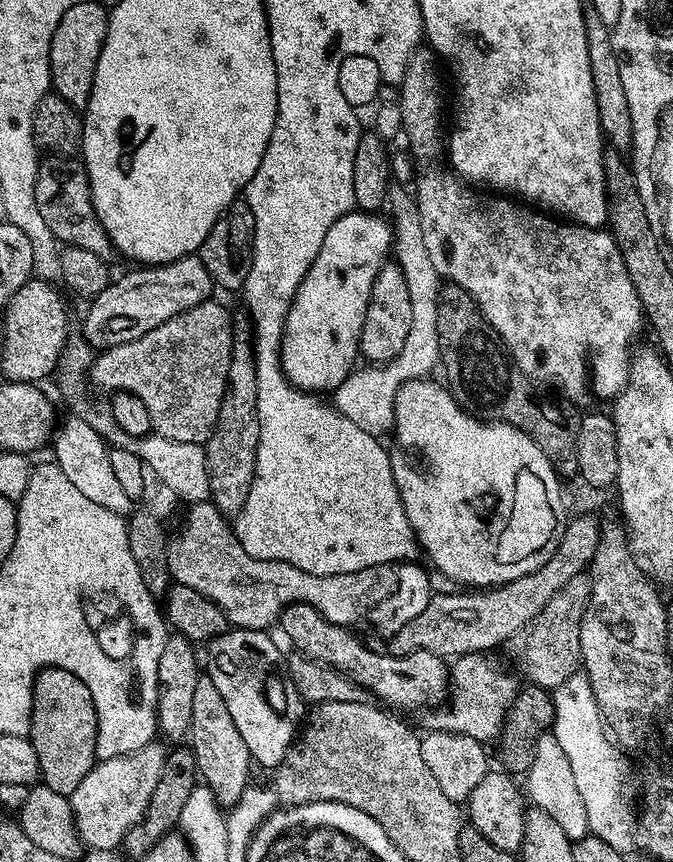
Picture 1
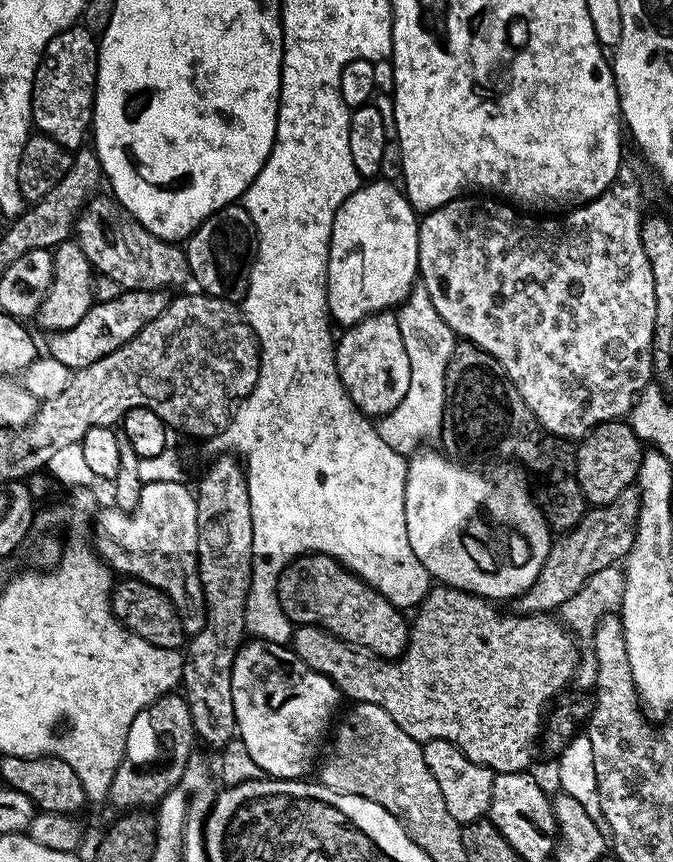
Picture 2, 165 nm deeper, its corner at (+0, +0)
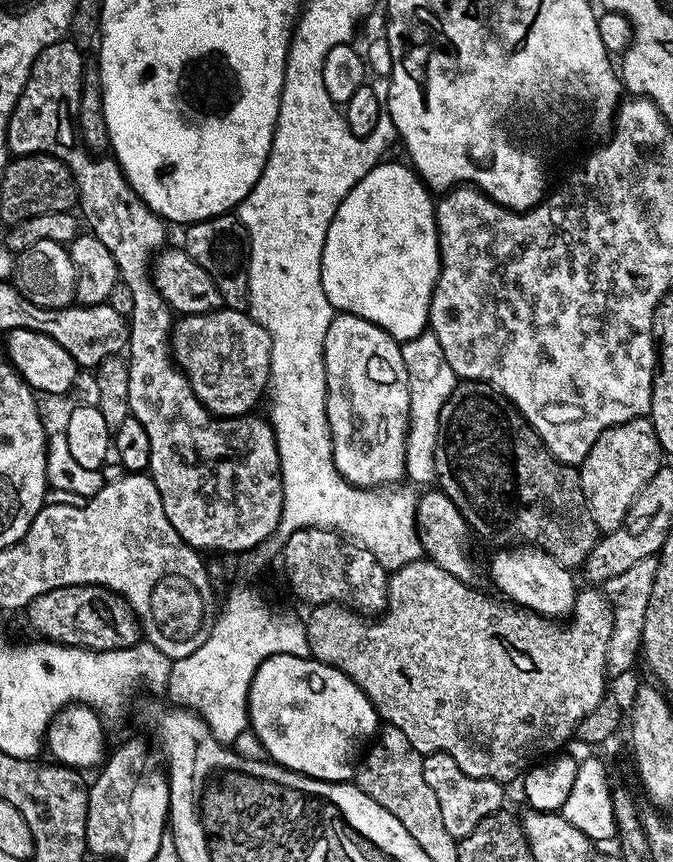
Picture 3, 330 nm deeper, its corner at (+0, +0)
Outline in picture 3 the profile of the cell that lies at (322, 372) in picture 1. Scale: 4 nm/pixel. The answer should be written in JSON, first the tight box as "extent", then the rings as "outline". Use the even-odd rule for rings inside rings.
{"extent":[320,162,440,342],"outline":[[[387,162],[376,164],[366,174],[366,178],[359,180],[350,190],[350,194],[346,194],[346,198],[342,198],[342,202],[330,222],[330,230],[326,230],[326,242],[322,250],[322,278],[320,279],[322,290],[326,290],[326,298],[330,298],[333,309],[337,313],[369,320],[372,324],[377,324],[379,328],[385,328],[397,342],[414,338],[429,327],[428,311],[432,305],[432,295],[436,289],[436,279],[440,273],[440,243],[436,233],[434,196],[428,185],[416,175],[415,168],[407,163],[404,164],[387,164]]]}

